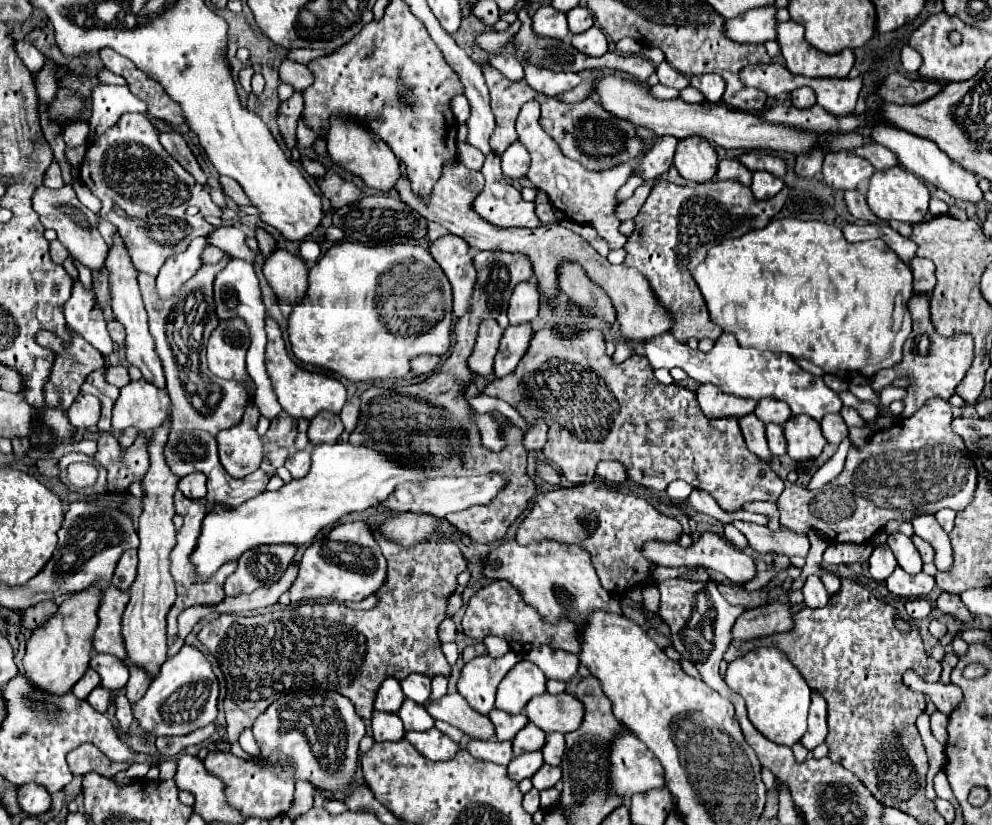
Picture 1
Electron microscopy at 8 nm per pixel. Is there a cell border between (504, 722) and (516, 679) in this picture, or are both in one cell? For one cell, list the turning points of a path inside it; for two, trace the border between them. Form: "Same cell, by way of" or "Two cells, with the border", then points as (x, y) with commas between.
Two cells, with the border (495, 708), (501, 709), (502, 711), (506, 711), (506, 713), (513, 714), (518, 714), (524, 711)

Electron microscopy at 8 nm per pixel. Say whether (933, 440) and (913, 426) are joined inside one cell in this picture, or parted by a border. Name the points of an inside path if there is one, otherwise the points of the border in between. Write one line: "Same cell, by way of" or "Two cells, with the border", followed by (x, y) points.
Same cell, by way of (925, 429)

